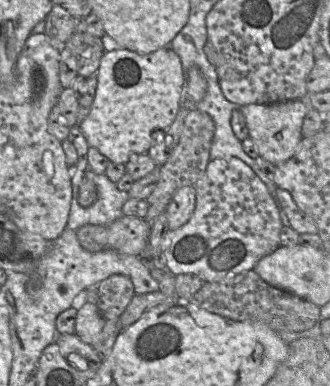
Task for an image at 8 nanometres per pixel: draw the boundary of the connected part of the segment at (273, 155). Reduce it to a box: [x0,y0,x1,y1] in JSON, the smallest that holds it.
[240,99,309,165]

